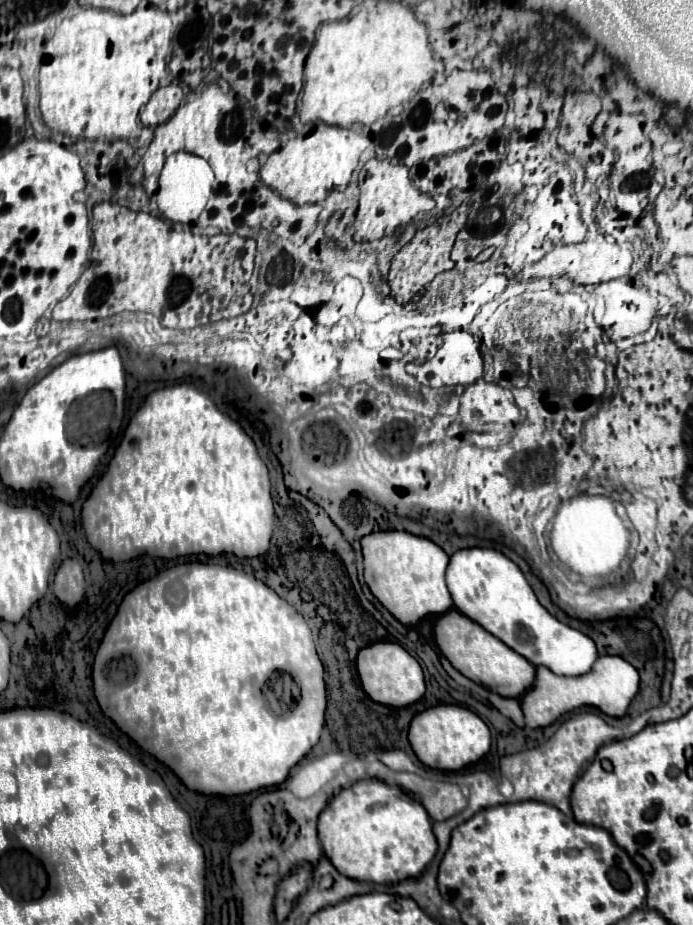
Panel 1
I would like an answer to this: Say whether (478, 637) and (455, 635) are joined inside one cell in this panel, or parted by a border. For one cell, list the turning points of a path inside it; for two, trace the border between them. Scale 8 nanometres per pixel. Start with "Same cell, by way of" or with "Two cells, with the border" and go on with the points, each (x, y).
Same cell, by way of (467, 650)

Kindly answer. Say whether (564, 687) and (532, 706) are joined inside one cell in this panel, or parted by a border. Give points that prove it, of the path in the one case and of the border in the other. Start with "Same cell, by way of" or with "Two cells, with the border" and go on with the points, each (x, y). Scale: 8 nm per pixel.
Same cell, by way of (545, 693)

